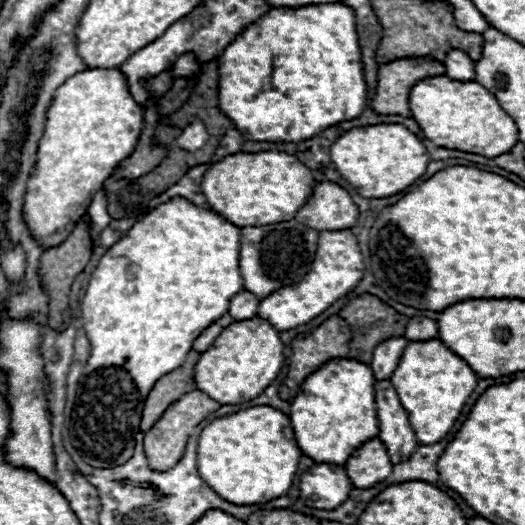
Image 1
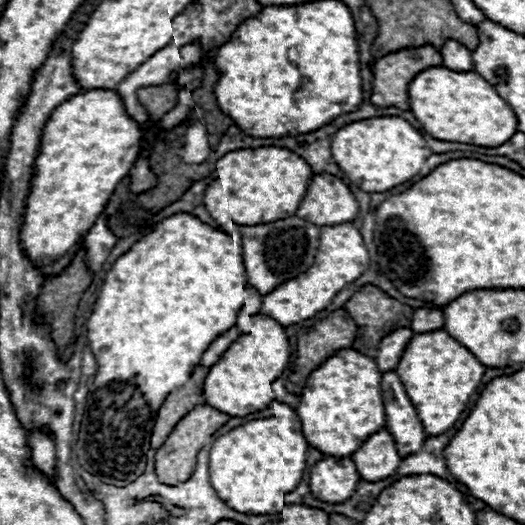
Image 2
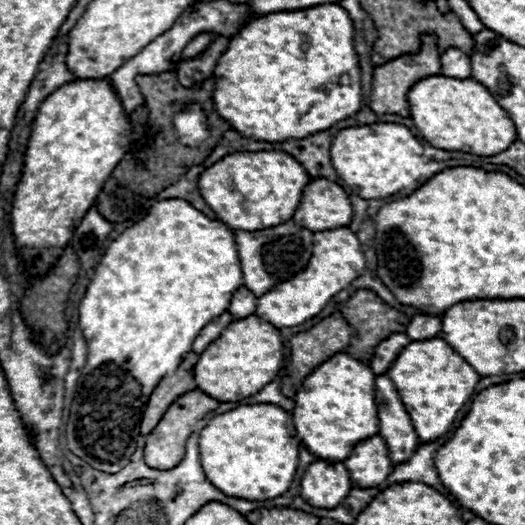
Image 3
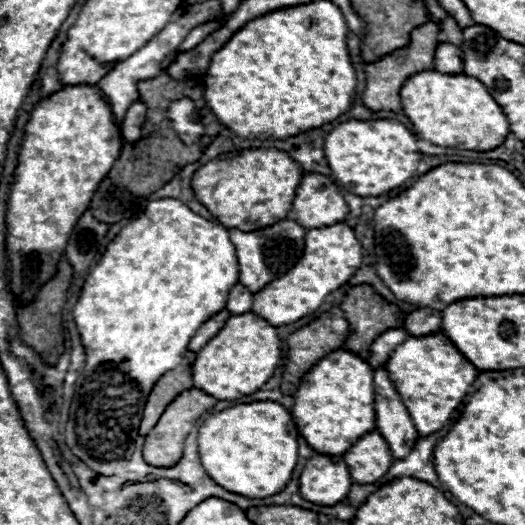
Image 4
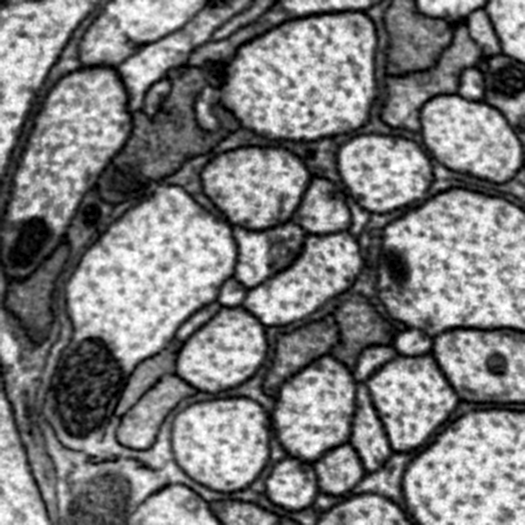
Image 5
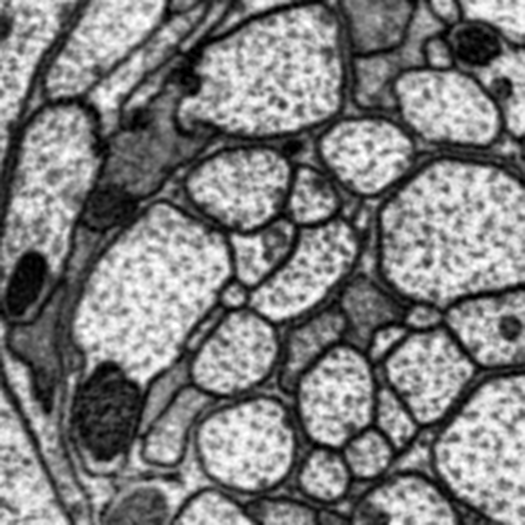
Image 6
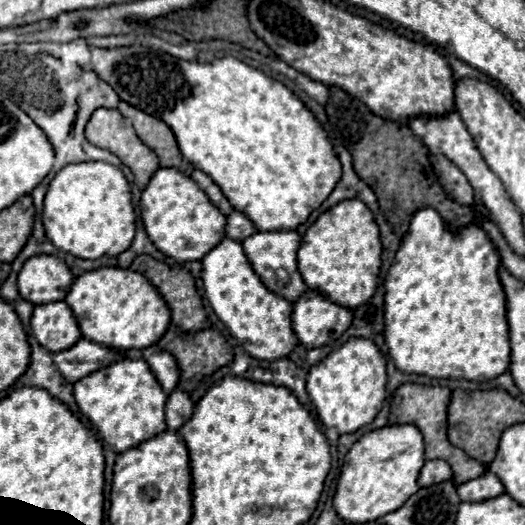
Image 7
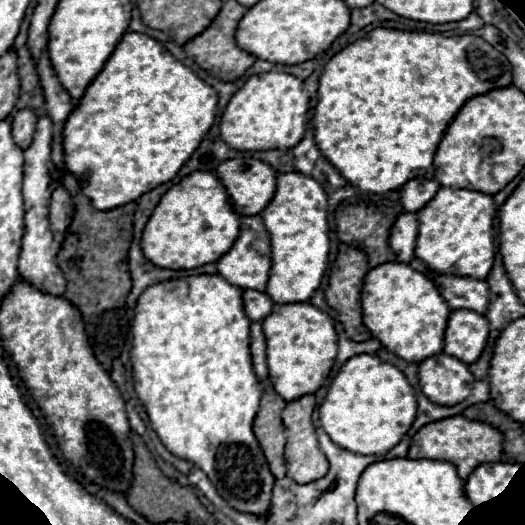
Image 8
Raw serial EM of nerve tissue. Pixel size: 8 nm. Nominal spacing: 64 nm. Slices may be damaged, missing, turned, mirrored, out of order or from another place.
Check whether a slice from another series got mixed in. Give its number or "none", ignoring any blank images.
none

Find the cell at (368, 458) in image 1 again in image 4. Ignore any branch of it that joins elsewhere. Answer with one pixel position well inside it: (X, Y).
(370, 458)

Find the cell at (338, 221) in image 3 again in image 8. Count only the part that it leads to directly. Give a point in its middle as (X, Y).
(250, 184)

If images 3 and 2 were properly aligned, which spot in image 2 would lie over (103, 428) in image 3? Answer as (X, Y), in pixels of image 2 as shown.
(113, 444)

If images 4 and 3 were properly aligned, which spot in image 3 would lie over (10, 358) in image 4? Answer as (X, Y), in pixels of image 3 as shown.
(11, 357)

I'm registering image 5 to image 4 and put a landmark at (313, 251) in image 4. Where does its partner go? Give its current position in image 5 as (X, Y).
(314, 259)

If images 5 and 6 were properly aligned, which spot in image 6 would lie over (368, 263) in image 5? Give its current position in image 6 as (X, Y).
(367, 247)

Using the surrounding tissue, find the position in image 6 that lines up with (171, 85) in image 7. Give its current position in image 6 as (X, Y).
(108, 389)

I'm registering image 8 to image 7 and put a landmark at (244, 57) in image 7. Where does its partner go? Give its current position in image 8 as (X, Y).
(153, 438)

